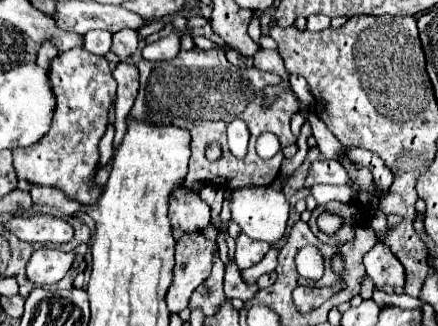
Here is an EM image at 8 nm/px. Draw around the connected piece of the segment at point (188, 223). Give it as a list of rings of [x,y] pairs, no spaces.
[[[182,188],[170,200],[170,222],[174,230],[204,230],[210,224],[210,206],[192,190]]]

